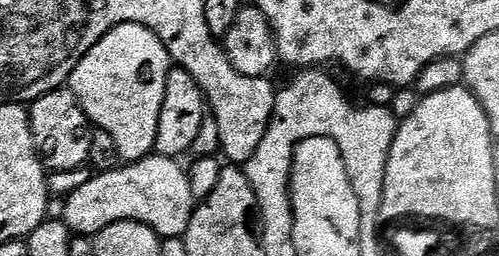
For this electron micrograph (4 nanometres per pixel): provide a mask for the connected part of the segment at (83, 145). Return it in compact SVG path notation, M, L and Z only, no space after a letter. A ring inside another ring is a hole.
M63 88L40 96L29 107L28 113L38 156L47 171L74 170L89 160L90 149L94 146L94 138L90 135L92 123L73 90Z

